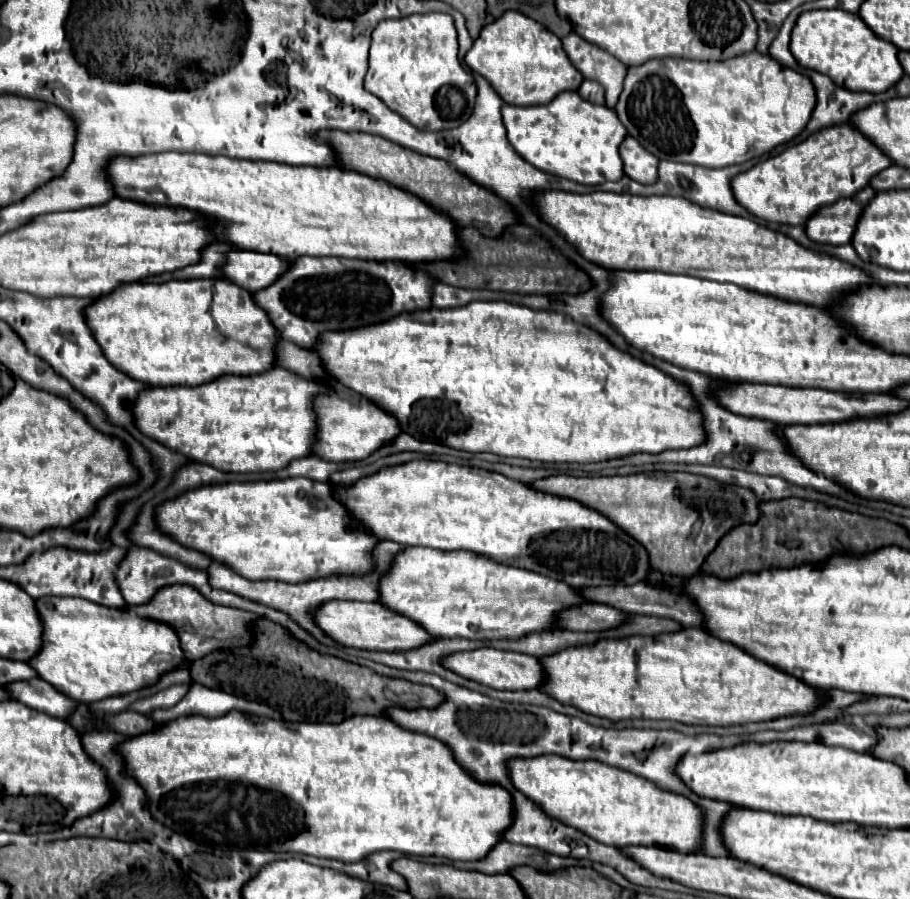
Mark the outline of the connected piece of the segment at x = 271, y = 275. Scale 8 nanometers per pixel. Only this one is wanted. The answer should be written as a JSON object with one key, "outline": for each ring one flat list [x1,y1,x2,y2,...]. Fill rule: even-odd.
{"outline":[[231,251,227,253,223,271,229,281,245,287,251,293,257,293,269,287,273,279,279,279,289,267,291,261,277,255,265,255,257,251]]}

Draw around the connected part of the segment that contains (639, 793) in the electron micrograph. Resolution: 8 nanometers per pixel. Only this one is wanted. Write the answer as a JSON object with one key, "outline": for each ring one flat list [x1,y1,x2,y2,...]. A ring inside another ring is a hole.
{"outline":[[541,755,533,759,511,759,509,771,513,785,545,809,547,815,559,819,565,825,581,829,595,841,615,847,663,847,681,853,699,853,703,839,703,809,685,795,661,789,655,783,627,773,623,769,599,763,599,761,573,761,559,755]]}

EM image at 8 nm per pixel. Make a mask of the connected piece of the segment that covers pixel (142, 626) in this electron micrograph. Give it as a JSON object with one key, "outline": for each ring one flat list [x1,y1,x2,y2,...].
{"outline":[[41,597,37,599,37,609,45,623,43,649,29,665,41,679,79,703,151,687,165,671,175,671,187,661,177,633,169,625,139,617,133,611,101,607,75,597]]}

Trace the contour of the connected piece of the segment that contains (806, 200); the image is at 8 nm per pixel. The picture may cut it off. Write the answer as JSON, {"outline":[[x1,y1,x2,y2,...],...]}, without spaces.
{"outline":[[845,121,819,129,803,143,737,175,733,179,733,193,739,203,745,203,753,215,765,221,803,225,817,209,855,195,869,185,871,177,891,165,869,139,857,135]]}

